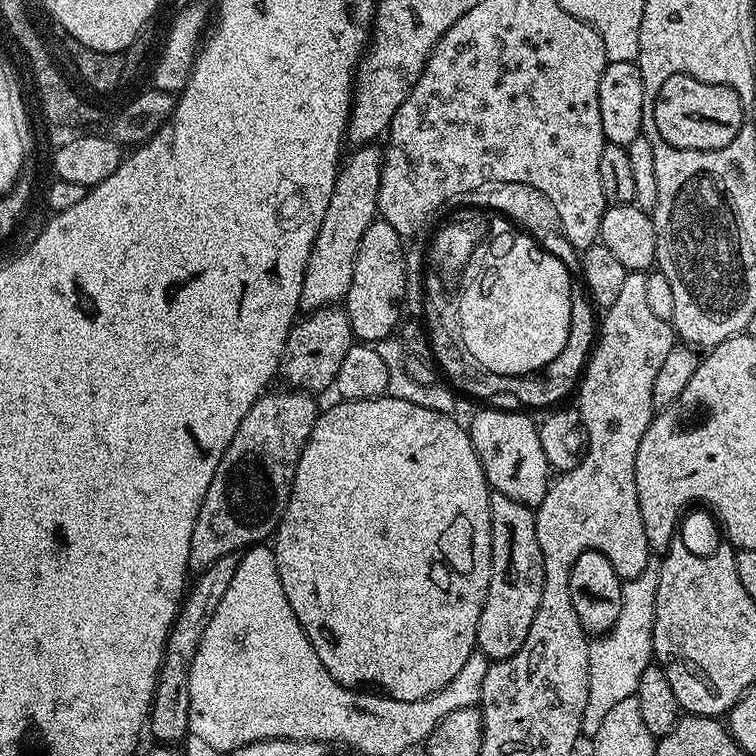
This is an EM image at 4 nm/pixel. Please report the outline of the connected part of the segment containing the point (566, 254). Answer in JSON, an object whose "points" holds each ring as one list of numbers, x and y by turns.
{"points":[[486,182,478,186,478,190,470,190,462,200,465,205,483,208,489,213,507,218,515,227,534,237,547,252,554,254,554,258,562,261,568,272,579,273,580,252,564,236,558,210,550,206,550,198,546,198,542,190,534,190,534,186,526,186,518,182]]}

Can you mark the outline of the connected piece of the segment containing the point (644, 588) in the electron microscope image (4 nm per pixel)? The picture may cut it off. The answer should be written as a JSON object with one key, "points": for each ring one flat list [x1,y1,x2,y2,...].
{"points":[[649,559,646,570,636,572,633,580,625,579,622,590,622,610,618,622,609,632,597,635,588,646,588,701,580,723,581,733,591,738,598,734,598,726,606,719,606,713,618,702,636,695,642,670,653,663,652,631,658,598,658,578,662,559]]}

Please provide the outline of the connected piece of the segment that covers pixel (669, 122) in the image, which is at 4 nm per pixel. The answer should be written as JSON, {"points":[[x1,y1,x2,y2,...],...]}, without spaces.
{"points":[[671,75,664,81,655,99,654,122,657,123,659,136,668,145,674,146,675,149,696,149,705,152,708,149,728,146,740,133,741,126,746,122,746,113,741,99,732,87,702,82,690,75]]}

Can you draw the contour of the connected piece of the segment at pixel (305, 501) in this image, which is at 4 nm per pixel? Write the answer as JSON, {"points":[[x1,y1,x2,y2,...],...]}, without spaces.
{"points":[[387,394,375,396,372,400,340,400,336,402,333,408,328,408,325,412,323,409,317,415,310,438,298,458,298,466,296,467,294,482,292,483,292,493,288,499,286,510,280,519,280,524,276,527,274,533,274,541,276,540,274,551,276,553,276,565,278,566,278,578,282,578,282,590,286,590,286,599,290,602,290,610,294,610,294,618,298,618,298,622,302,626,306,638,310,638,310,646,314,646,314,654,318,654,322,666,326,666,329,674,339,684,344,684,347,688,359,689,361,686,371,686,373,689,379,690,383,695,395,700,414,702,418,698,426,698,430,694,442,690,442,686,446,686,446,682,450,682,450,678,454,678,454,674,458,674,458,670,462,670,462,666,466,666,466,658,470,658,472,653,477,651,476,631,478,630,478,618,482,614,482,606,484,605,484,599,490,586,490,570,492,569,490,489,486,474,480,465,478,454,472,445,472,437,469,436,467,427,463,423,460,425,455,420,456,418,455,415,447,412,426,410,426,406,414,406,414,402,402,402,402,398,394,398]]}

